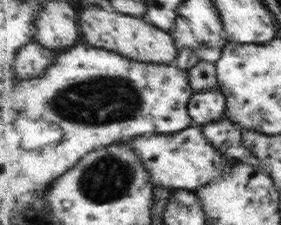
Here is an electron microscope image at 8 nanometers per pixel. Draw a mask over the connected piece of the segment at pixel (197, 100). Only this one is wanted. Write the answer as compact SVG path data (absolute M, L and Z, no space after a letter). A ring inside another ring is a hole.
M220 89L197 91L190 102L189 114L195 125L204 125L227 118L227 99Z

